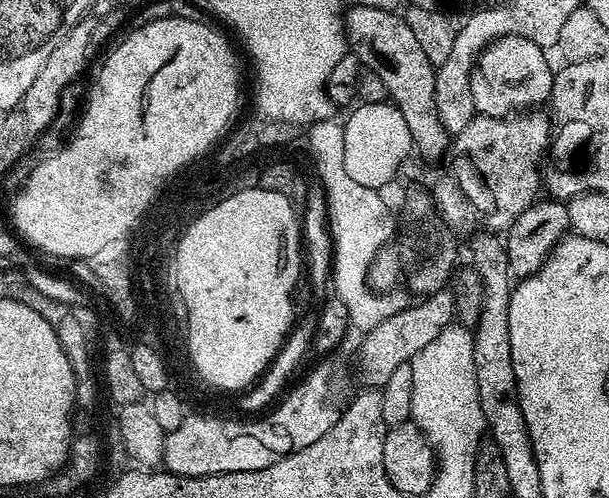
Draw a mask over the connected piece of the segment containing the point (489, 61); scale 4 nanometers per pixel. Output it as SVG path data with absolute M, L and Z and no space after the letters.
M518 35L498 37L480 53L475 61L475 68L471 70L469 91L473 91L473 107L476 114L484 117L509 117L520 111L531 111L542 103L550 102L551 88L555 82L555 73L547 62L548 54L537 43Z

